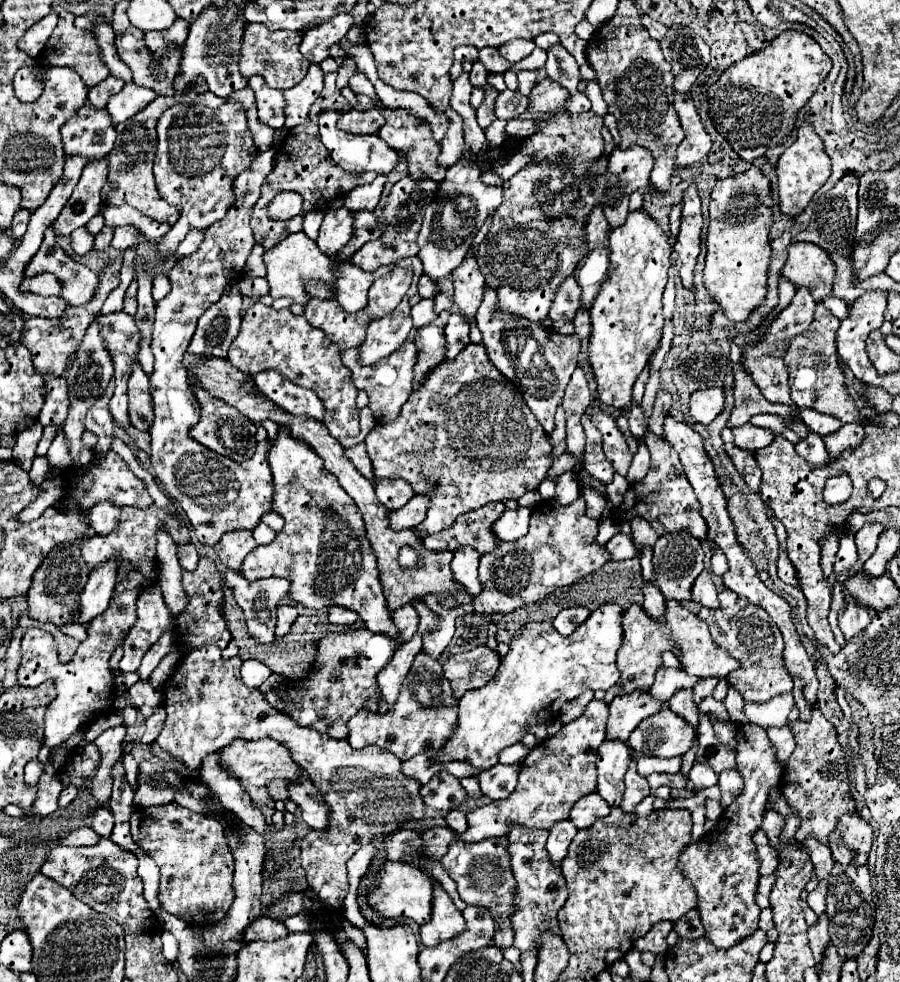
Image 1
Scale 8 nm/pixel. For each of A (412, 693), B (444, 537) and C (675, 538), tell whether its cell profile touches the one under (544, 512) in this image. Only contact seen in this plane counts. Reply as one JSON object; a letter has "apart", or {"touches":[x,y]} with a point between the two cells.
{"A":{"touches":[429,654]},"B":{"touches":[492,551]},"C":"apart"}

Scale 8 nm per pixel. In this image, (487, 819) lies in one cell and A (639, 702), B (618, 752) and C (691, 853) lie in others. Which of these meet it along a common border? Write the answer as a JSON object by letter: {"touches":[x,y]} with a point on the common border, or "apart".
{"A":{"touches":[606,721]},"B":{"touches":[595,764]},"C":"apart"}

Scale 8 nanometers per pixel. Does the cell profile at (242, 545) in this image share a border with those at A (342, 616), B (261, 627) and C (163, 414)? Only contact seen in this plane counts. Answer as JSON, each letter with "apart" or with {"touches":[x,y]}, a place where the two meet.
{"A":"apart","B":{"touches":[235,571]},"C":{"touches":[231,531]}}

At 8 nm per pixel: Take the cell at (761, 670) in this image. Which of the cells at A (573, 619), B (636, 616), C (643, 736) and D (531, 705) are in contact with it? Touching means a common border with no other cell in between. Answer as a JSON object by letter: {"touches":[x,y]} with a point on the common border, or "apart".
{"A":"apart","B":{"touches":[719,645]},"C":"apart","D":"apart"}

